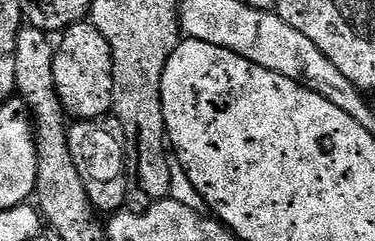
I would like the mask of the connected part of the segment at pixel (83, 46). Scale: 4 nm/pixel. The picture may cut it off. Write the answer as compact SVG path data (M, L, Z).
M83 20L74 26L69 26L61 35L61 38L54 52L54 83L56 84L56 93L62 99L63 110L66 111L67 115L73 116L78 120L105 119L105 114L109 110L111 113L116 106L114 53L108 44L108 40L89 20Z

